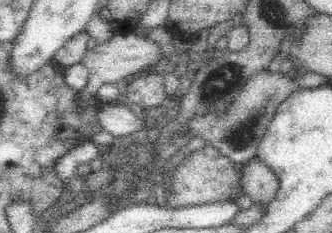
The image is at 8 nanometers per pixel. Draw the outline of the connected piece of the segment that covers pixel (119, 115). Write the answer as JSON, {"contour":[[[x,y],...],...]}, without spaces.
{"contour":[[[127,107],[103,109],[99,116],[101,116],[101,124],[105,126],[105,131],[109,131],[114,136],[141,131],[149,121],[149,119],[144,119],[140,112],[133,111]]]}

